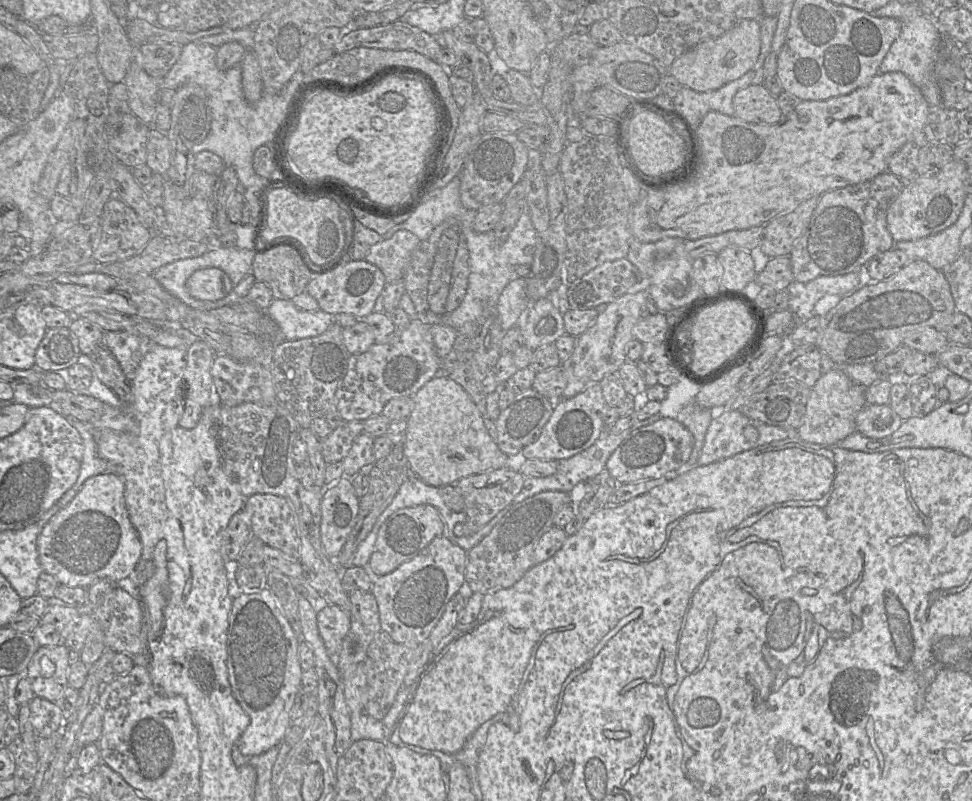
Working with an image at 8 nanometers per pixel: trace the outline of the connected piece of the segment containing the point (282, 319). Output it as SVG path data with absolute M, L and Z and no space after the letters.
M273 299L266 309L268 316L277 324L284 340L299 340L322 334L337 322L337 316L321 309L305 311L291 300Z

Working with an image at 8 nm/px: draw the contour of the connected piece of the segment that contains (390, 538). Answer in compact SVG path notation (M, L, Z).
M430 504L402 508L390 515L378 531L369 566L377 576L389 574L412 559L436 537L444 533L444 520Z

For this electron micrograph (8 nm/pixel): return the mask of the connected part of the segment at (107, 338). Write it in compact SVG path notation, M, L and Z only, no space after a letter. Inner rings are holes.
M104 331L103 343L112 352L130 382L138 369L148 343L135 335L113 331Z

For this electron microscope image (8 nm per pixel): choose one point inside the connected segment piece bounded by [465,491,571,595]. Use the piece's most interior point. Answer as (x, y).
(505, 555)

